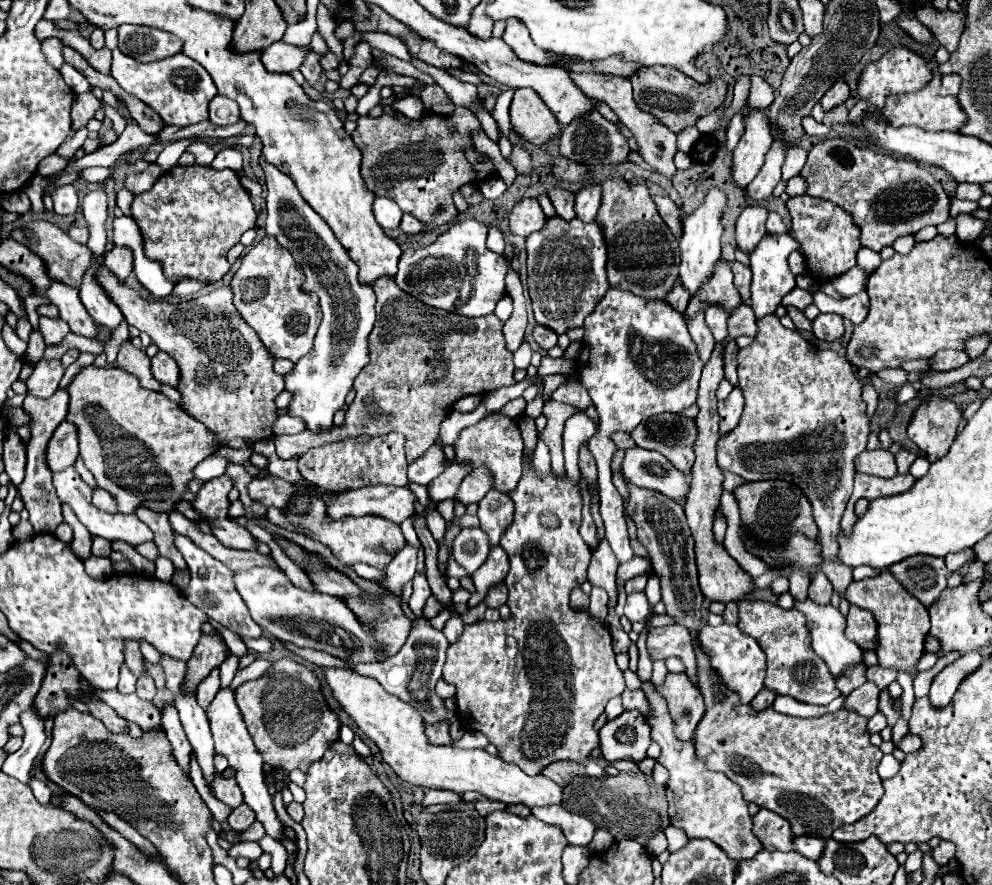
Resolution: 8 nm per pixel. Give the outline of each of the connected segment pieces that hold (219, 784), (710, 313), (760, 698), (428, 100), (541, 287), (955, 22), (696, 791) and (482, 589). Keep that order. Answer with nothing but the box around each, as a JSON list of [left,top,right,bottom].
[[212,772,242,808],[706,306,728,342],[750,688,776,712],[420,84,454,116],[526,216,610,334],[916,4,964,52],[642,682,762,860],[468,544,508,608]]

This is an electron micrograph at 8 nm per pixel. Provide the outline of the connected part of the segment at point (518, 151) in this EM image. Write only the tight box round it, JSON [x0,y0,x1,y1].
[506,144,532,174]

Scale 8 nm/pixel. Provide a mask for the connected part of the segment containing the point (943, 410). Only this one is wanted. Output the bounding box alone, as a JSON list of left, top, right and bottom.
[908,398,962,462]

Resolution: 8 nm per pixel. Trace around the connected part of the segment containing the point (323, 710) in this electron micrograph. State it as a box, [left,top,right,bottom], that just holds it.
[234,658,340,772]

